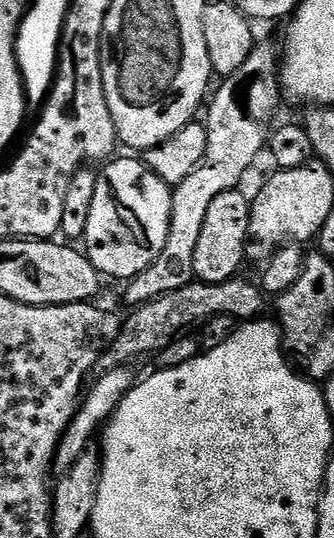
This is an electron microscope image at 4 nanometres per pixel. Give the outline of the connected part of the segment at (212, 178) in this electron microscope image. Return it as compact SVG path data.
M254 43L251 55L235 74L224 77L221 85L212 93L208 101L209 113L203 117L207 130L207 154L203 162L184 182L179 182L171 192L171 218L167 230L167 242L163 250L147 270L132 277L124 285L125 300L129 306L146 304L171 290L192 284L195 277L195 245L203 231L203 221L207 219L207 209L219 194L234 191L237 184L249 172L249 167L257 160L260 152L266 151L271 129L274 127L273 115L277 103L283 100L283 89L279 75L281 52L273 44Z

